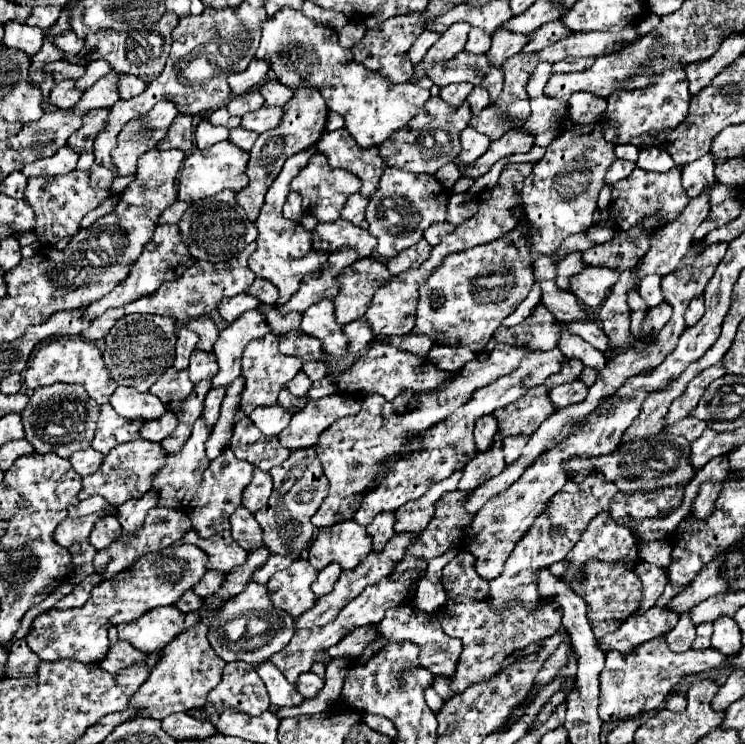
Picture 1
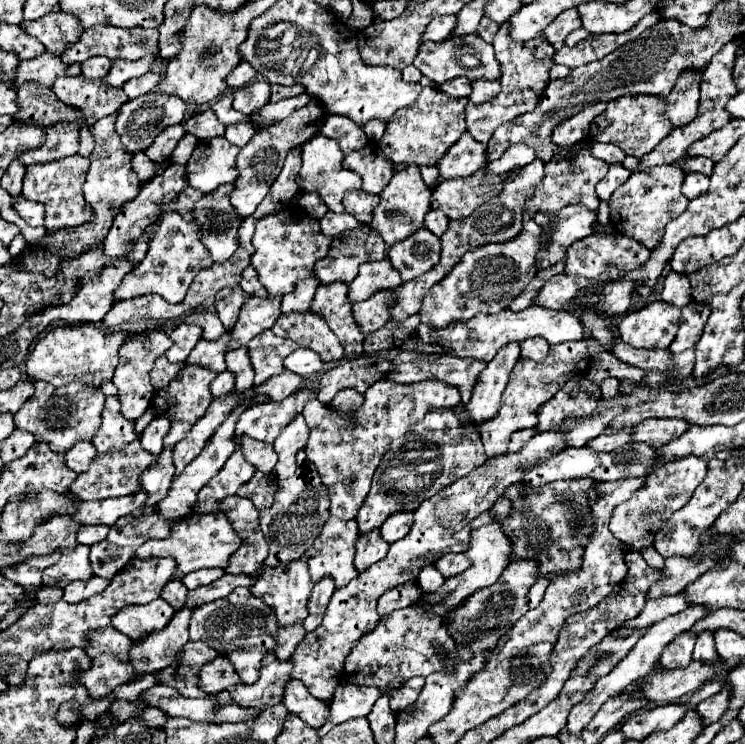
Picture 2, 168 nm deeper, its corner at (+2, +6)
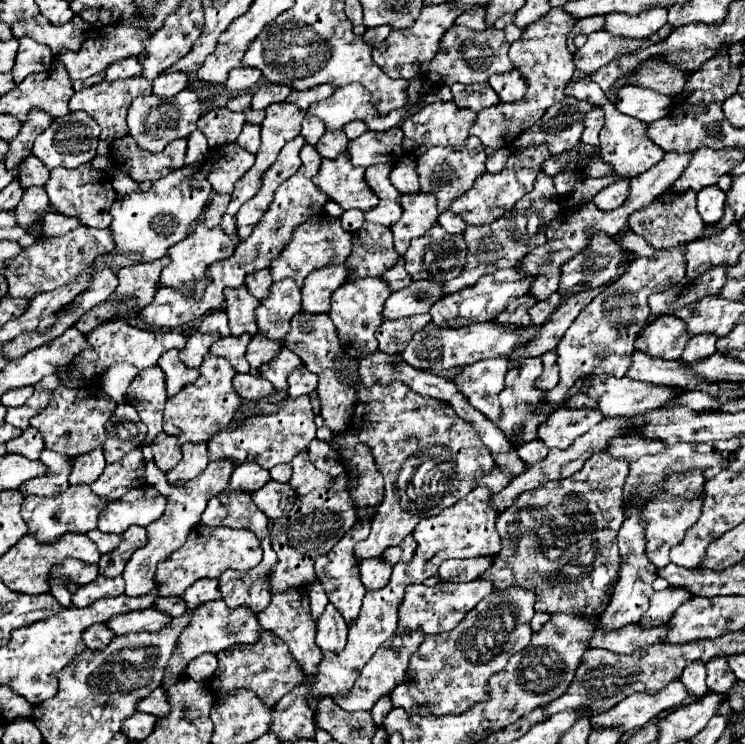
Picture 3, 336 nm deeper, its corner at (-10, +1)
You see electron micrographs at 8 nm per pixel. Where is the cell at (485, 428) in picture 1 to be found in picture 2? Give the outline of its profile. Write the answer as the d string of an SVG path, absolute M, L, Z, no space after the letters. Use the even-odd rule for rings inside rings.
M520 342L506 344L488 362L488 368L480 374L480 380L474 386L472 402L466 404L466 408L474 412L478 424L482 424L486 418L492 418L496 414L500 406L500 396L508 384L508 376L514 364L518 362L518 358L520 358Z

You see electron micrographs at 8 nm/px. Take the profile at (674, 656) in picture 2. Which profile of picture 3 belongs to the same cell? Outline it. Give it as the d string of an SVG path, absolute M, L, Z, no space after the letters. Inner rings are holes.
M702 661L688 663L684 667L682 675L680 675L680 681L686 685L690 695L702 697L702 695L708 693L708 687L706 687L706 667L702 665Z

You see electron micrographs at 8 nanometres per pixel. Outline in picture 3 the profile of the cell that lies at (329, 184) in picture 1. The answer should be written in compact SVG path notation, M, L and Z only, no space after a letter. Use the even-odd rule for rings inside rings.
M348 153L336 159L322 159L322 167L312 181L342 209L368 211L378 203L376 193L364 181L364 169L354 167Z

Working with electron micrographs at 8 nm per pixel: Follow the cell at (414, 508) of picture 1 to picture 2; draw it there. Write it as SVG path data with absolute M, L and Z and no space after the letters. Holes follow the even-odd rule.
M396 512L392 514L380 528L380 536L392 544L396 540L402 540L412 528L412 512Z

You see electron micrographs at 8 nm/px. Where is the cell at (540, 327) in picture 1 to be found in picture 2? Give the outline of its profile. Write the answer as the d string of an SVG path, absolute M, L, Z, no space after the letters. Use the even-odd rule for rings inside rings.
M528 338L522 342L522 358L530 358L534 362L542 362L550 350L550 344L542 338Z

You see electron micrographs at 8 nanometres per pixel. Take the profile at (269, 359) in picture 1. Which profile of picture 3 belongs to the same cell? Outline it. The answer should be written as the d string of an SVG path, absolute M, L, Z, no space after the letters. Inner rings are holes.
M282 347L280 353L272 361L268 361L268 363L264 363L260 367L260 371L262 371L264 379L268 379L274 385L276 391L282 391L282 389L288 389L288 381L286 381L288 375L294 369L298 369L300 365L304 365L302 359L296 357L296 353L292 353L286 347Z

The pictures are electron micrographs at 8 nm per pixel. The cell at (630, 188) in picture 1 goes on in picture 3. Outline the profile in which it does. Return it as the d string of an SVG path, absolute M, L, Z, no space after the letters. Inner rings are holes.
M688 189L684 193L676 193L676 197L668 197L668 195L656 197L648 207L634 211L630 215L628 227L632 233L644 237L654 249L666 249L666 247L676 247L680 243L698 239L704 221L700 219L700 213L696 209L696 193Z

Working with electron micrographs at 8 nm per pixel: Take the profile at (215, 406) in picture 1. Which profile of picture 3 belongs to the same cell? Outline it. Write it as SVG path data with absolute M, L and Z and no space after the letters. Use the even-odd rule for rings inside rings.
M248 373L234 377L234 389L242 399L260 399L268 393L274 393L272 385L266 379L252 377Z

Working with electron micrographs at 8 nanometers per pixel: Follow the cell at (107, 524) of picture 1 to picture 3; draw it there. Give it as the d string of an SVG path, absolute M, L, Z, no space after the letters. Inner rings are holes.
M98 529L88 531L86 535L96 543L96 547L98 547L100 553L110 553L110 551L116 549L118 543L122 541L122 535L108 535L108 533L100 533Z

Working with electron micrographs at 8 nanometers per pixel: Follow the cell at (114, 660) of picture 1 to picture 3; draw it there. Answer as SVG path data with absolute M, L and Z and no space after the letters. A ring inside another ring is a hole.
M92 625L84 631L84 643L90 651L104 649L114 639L114 633L106 625Z

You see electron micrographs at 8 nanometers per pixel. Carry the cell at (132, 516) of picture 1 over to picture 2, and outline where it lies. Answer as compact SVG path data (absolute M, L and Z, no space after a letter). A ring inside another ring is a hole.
M168 446L160 452L160 460L156 460L156 464L152 464L152 468L148 468L148 472L144 472L144 476L140 476L140 486L148 492L148 506L158 504L170 490L172 478L174 478L174 462L172 462L172 450L174 446Z

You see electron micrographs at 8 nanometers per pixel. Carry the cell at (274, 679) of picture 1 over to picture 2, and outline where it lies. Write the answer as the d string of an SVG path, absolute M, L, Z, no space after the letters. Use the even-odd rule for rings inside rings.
M290 680L284 692L284 706L290 714L300 716L310 728L322 728L330 716L330 704L316 700L302 682Z

